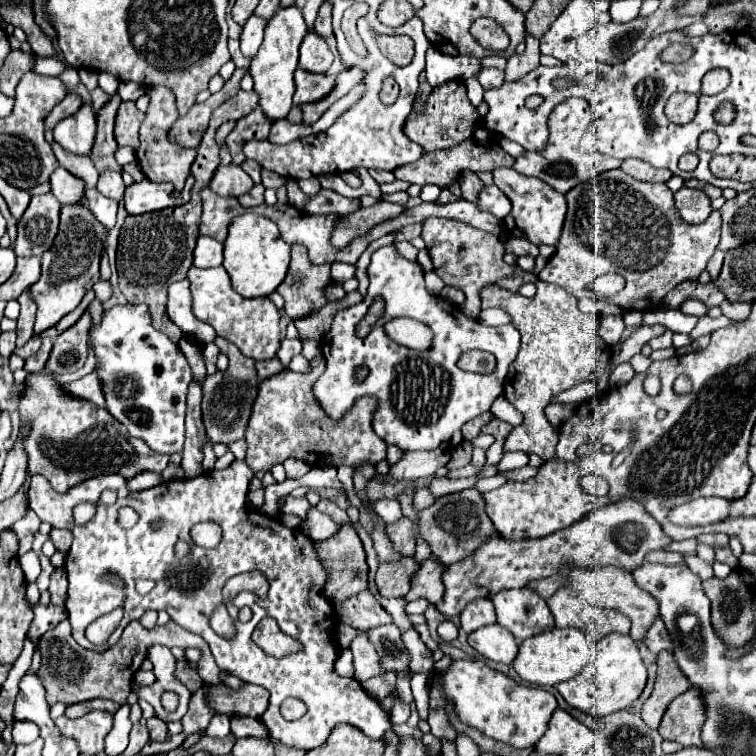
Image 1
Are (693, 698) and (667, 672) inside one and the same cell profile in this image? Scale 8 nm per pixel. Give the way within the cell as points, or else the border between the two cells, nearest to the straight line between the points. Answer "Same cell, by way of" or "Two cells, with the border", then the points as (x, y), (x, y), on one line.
Two cells, with the border (658, 729), (669, 704), (677, 696), (687, 692), (692, 686)

